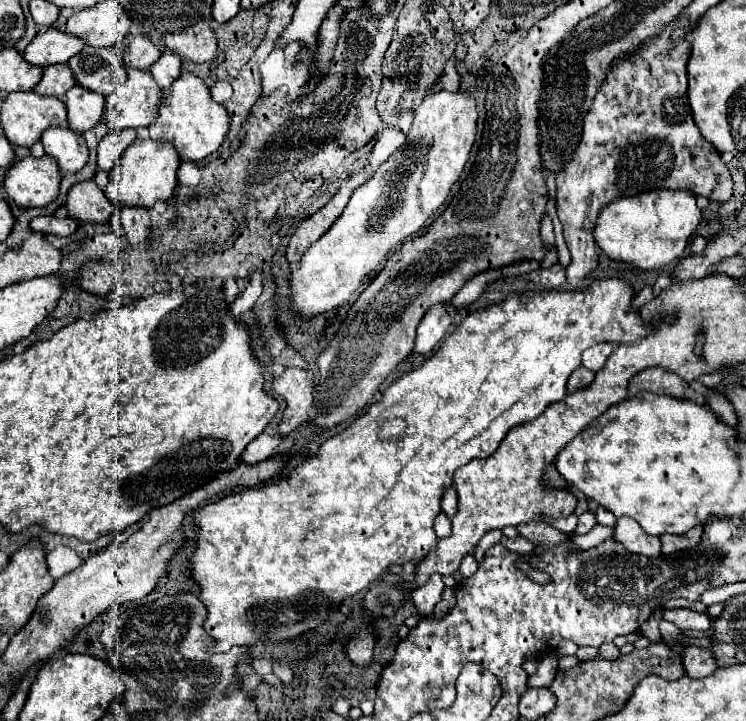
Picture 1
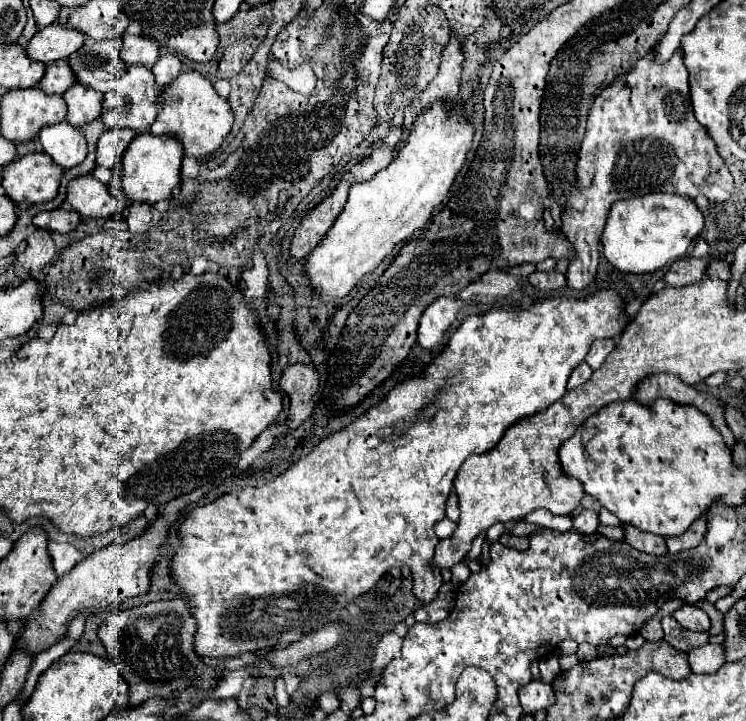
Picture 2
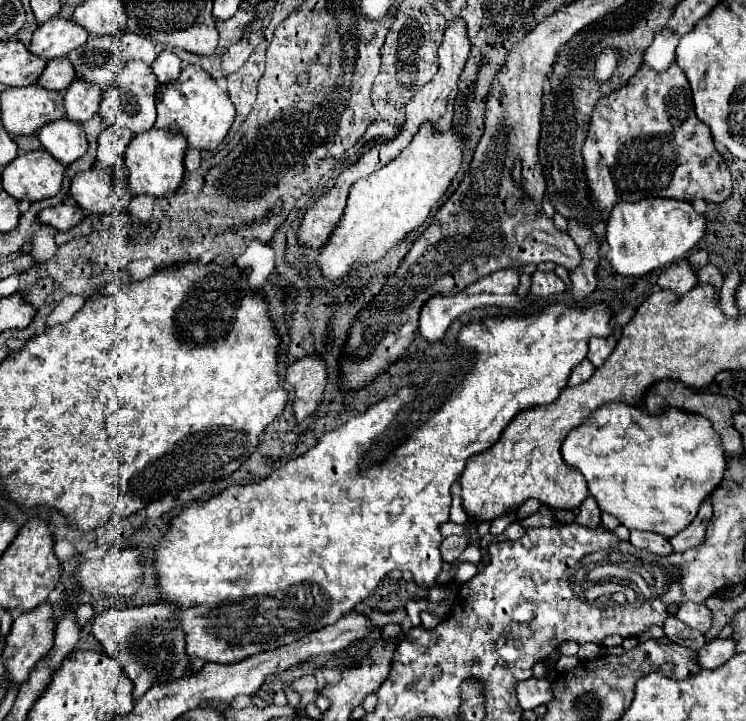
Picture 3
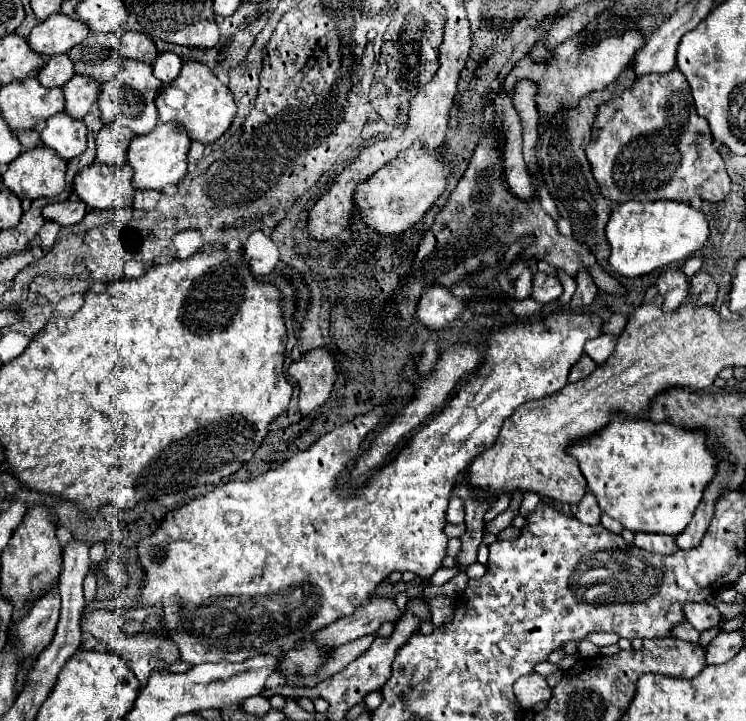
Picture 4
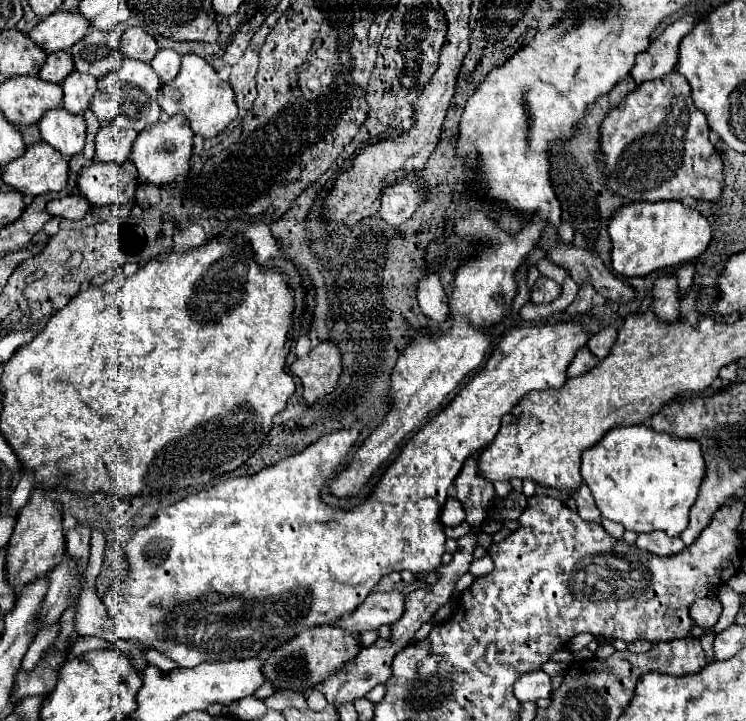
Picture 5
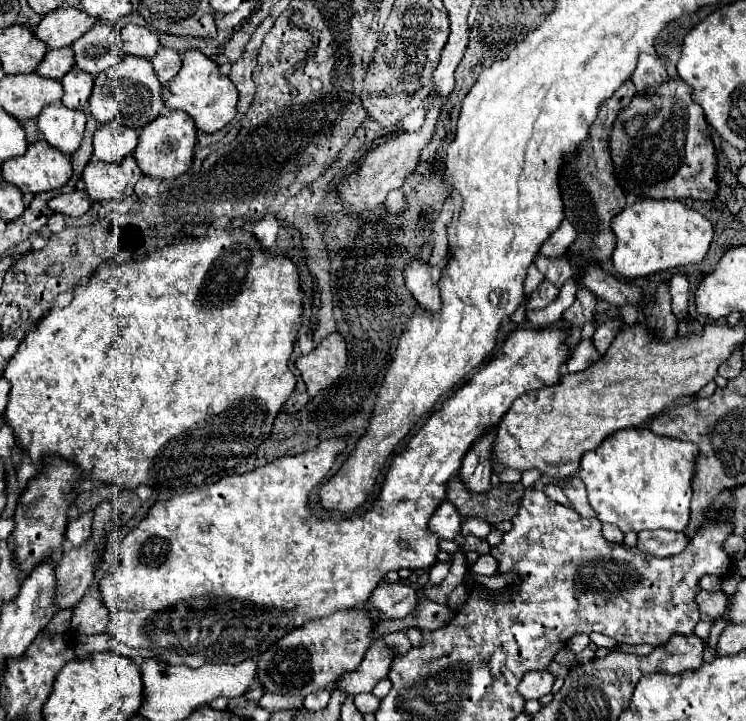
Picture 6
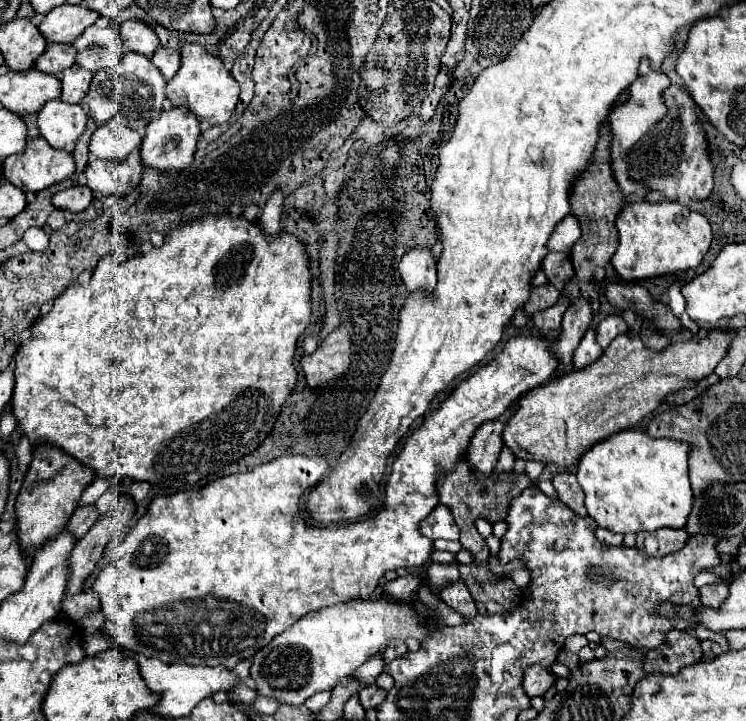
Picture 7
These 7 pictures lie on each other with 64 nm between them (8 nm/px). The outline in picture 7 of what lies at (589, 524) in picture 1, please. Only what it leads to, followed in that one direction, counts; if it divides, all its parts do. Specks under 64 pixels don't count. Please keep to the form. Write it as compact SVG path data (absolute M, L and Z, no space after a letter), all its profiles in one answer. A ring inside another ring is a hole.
M562 472L562 474L556 474L552 478L556 490L558 490L558 496L560 500L572 508L578 516L586 516L586 510L584 510L584 492L580 490L580 484L576 480L574 474L568 474L568 472Z

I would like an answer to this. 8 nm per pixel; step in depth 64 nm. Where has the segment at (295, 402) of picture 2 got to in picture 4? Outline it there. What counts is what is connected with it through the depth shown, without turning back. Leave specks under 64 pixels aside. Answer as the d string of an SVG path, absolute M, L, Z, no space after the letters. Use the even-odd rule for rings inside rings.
M324 348L310 350L298 362L290 364L288 374L300 386L298 410L302 416L308 416L314 408L322 406L332 392L336 380L334 358Z

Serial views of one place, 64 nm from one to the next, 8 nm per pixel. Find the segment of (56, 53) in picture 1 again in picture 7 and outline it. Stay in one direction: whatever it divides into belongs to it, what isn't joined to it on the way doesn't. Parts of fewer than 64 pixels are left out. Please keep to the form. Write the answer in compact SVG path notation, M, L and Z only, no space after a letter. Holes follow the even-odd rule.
M62 4L44 16L38 30L50 44L72 44L98 18L100 14L88 10L86 6Z

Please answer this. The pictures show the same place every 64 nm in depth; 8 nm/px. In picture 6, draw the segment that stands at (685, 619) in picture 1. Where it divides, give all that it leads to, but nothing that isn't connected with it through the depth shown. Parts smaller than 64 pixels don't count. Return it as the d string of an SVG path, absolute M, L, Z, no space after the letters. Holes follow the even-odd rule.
M702 590L696 596L696 604L700 610L700 618L710 618L710 620L718 620L720 614L724 614L726 610L726 594L724 592L706 592Z

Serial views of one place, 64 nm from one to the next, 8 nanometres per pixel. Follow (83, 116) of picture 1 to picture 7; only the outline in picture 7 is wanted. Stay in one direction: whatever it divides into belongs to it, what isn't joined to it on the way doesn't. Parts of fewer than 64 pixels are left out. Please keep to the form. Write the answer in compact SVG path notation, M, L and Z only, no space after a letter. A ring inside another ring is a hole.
M74 64L68 70L62 72L62 100L68 104L80 104L82 98L88 94L90 90L90 82L92 82L92 72L84 70L82 66Z

